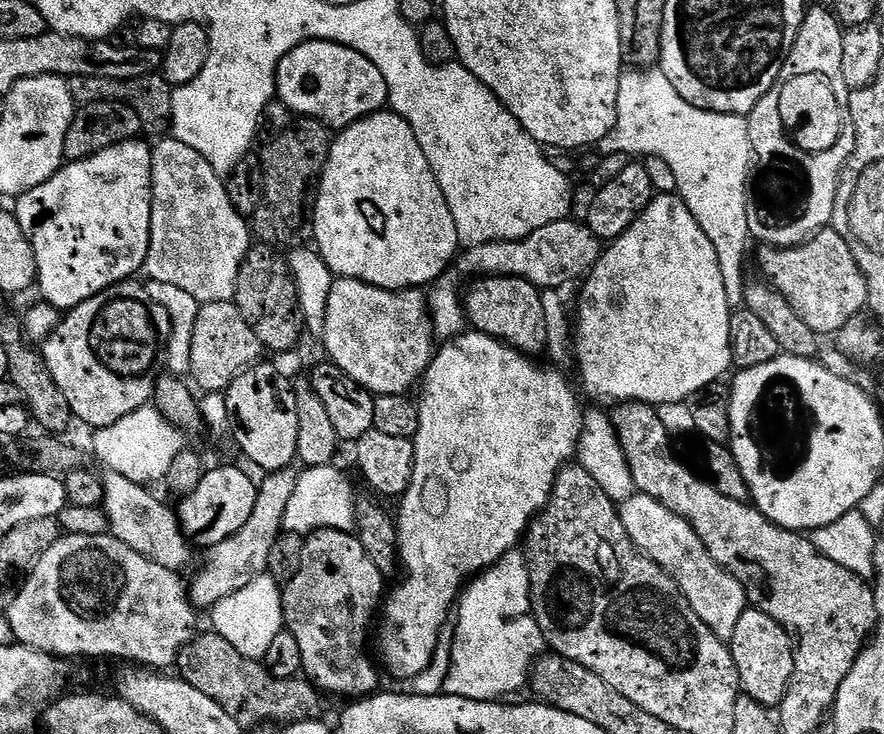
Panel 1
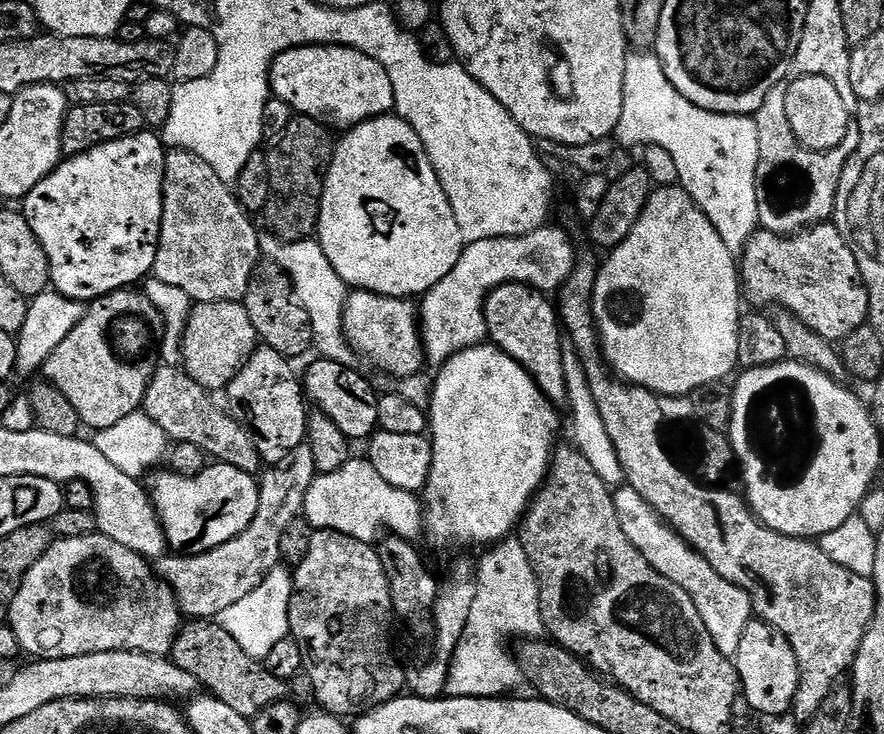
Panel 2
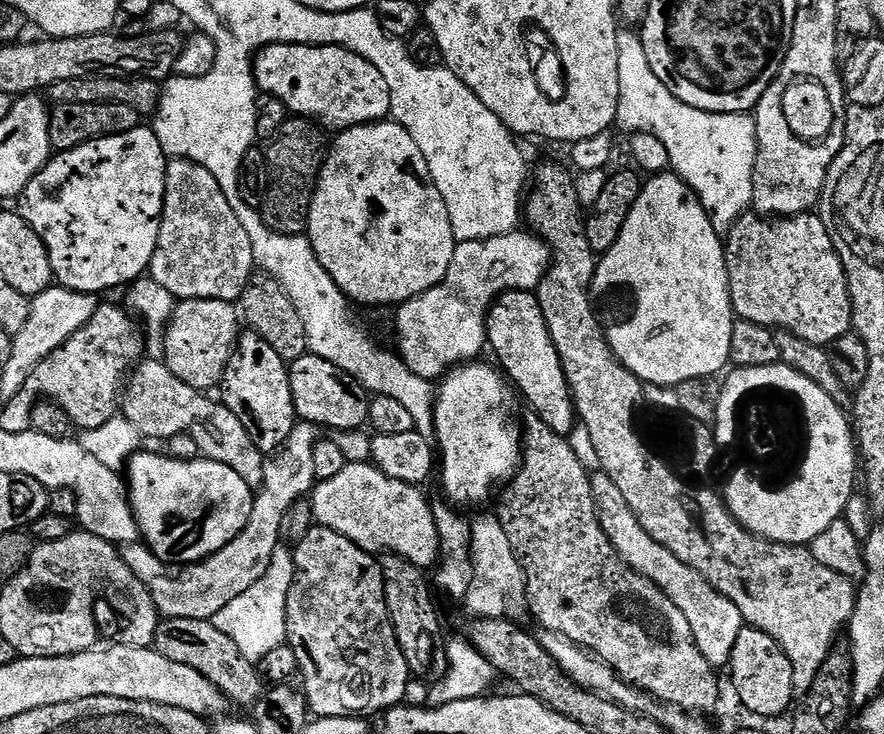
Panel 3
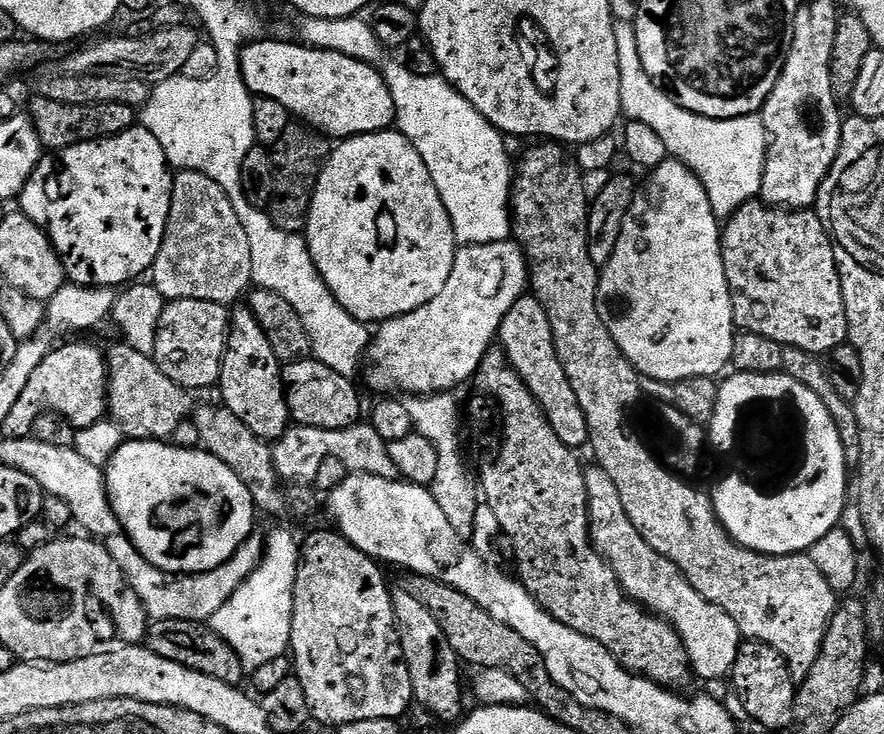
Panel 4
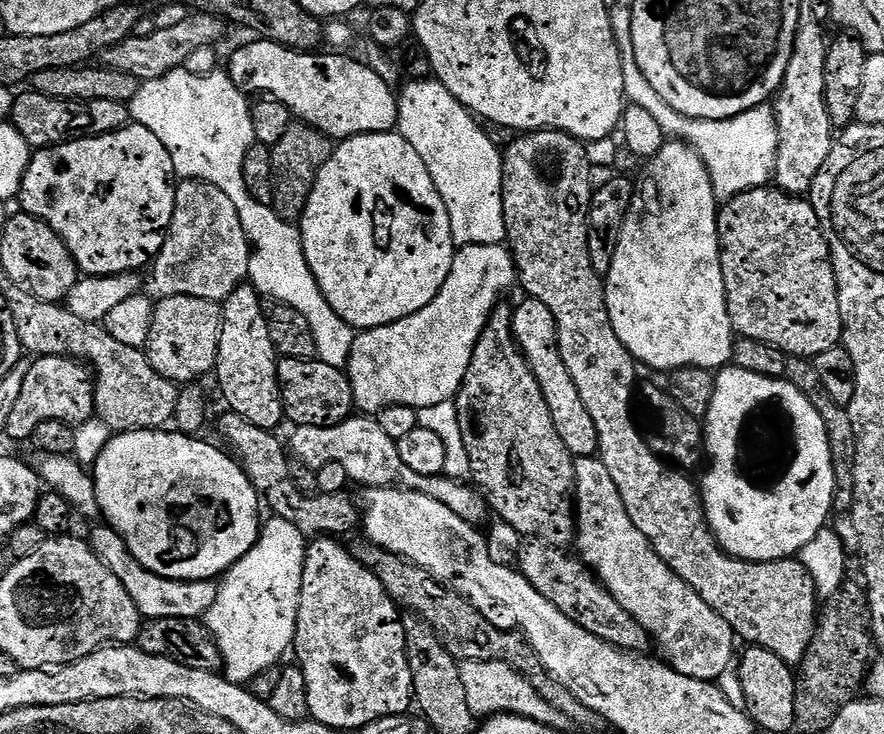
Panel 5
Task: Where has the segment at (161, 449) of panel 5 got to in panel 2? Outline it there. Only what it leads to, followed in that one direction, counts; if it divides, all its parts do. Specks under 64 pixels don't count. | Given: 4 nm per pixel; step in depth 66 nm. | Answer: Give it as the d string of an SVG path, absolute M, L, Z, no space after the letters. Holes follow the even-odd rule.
M213 463L192 477L180 476L171 470L159 472L149 475L148 482L146 480L150 503L167 547L184 554L214 550L214 546L230 542L230 538L242 534L242 530L250 526L260 504L257 477L229 464Z

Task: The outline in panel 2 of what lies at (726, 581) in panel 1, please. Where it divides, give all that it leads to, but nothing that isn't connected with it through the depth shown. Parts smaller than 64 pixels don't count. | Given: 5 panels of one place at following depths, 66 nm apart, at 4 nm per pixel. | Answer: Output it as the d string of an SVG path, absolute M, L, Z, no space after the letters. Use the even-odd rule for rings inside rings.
M637 499L636 516L626 520L628 541L637 548L658 574L668 581L673 589L681 588L688 595L694 611L700 615L704 623L707 639L714 642L714 646L721 654L729 658L735 657L738 642L742 642L742 630L746 630L749 620L753 619L752 600L740 588L726 582L704 556L699 556L679 536L673 528L669 528L665 521L653 512L651 506L644 500Z

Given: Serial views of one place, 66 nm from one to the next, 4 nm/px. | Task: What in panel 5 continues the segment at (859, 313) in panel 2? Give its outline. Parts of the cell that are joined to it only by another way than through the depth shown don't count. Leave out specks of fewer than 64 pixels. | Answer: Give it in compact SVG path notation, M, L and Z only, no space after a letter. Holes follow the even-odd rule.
M768 186L752 188L749 192L727 197L719 205L716 225L733 333L737 337L754 338L754 342L766 342L790 358L815 358L841 343L844 323L832 269L832 251L820 229L818 214L807 199L802 199Z

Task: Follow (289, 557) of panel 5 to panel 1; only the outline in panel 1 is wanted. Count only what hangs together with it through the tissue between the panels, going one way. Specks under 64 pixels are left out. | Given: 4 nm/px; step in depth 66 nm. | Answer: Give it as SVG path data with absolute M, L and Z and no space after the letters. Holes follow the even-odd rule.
M265 574L254 578L242 590L230 594L230 598L224 598L210 609L212 616L211 627L238 654L242 654L251 660L263 661L266 650L270 650L270 645L274 643L274 638L278 638L280 632L285 631L284 623L284 593L281 585L276 579Z

